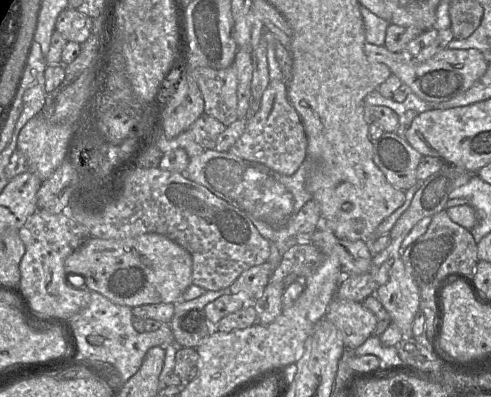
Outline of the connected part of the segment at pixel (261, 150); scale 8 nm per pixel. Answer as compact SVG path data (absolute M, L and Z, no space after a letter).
M283 79L270 80L259 110L247 118L244 133L229 151L244 160L264 164L283 175L292 175L298 170L307 157L307 134L300 114L288 98L288 87Z

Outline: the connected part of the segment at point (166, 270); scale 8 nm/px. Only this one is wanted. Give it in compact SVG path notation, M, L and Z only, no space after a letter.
M145 233L125 239L101 239L89 237L65 260L66 274L79 274L84 277L85 285L117 305L136 307L145 304L176 303L192 284L192 257L183 247L166 236Z

